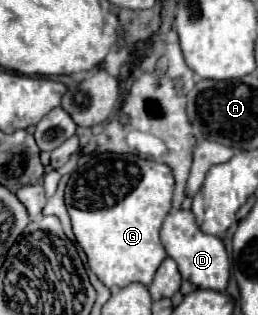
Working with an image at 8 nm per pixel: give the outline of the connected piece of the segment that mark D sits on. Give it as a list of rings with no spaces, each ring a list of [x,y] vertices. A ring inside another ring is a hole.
[[[171,210],[161,226],[161,242],[167,254],[177,262],[183,280],[189,280],[197,288],[209,288],[223,292],[229,282],[229,258],[223,242],[217,236],[201,232],[195,214],[191,210]]]

